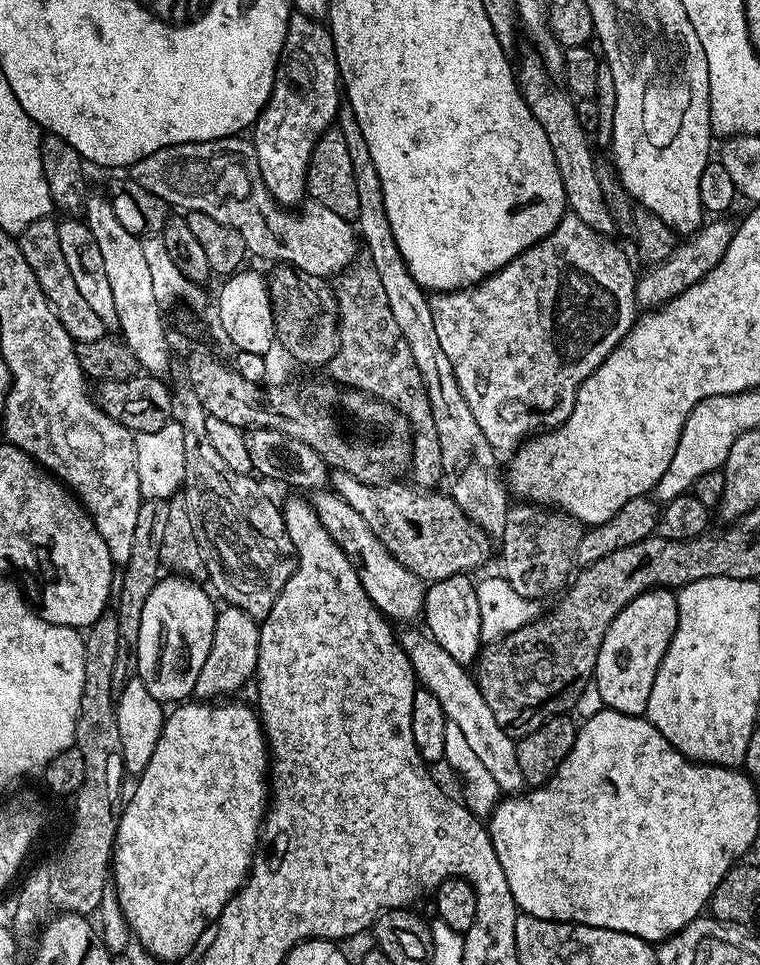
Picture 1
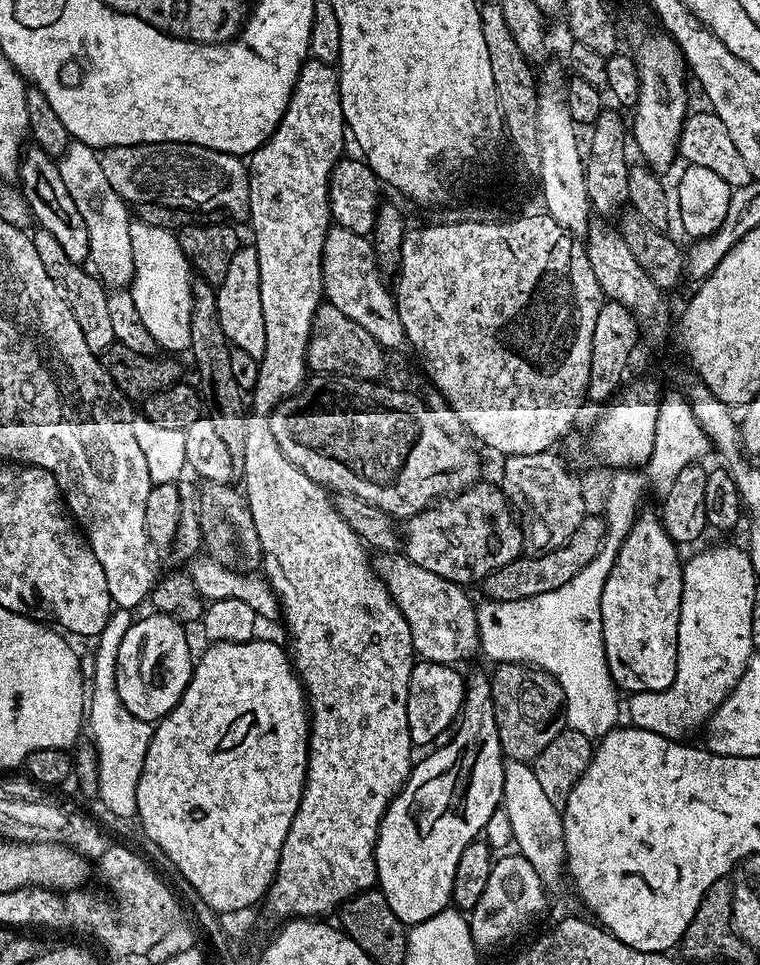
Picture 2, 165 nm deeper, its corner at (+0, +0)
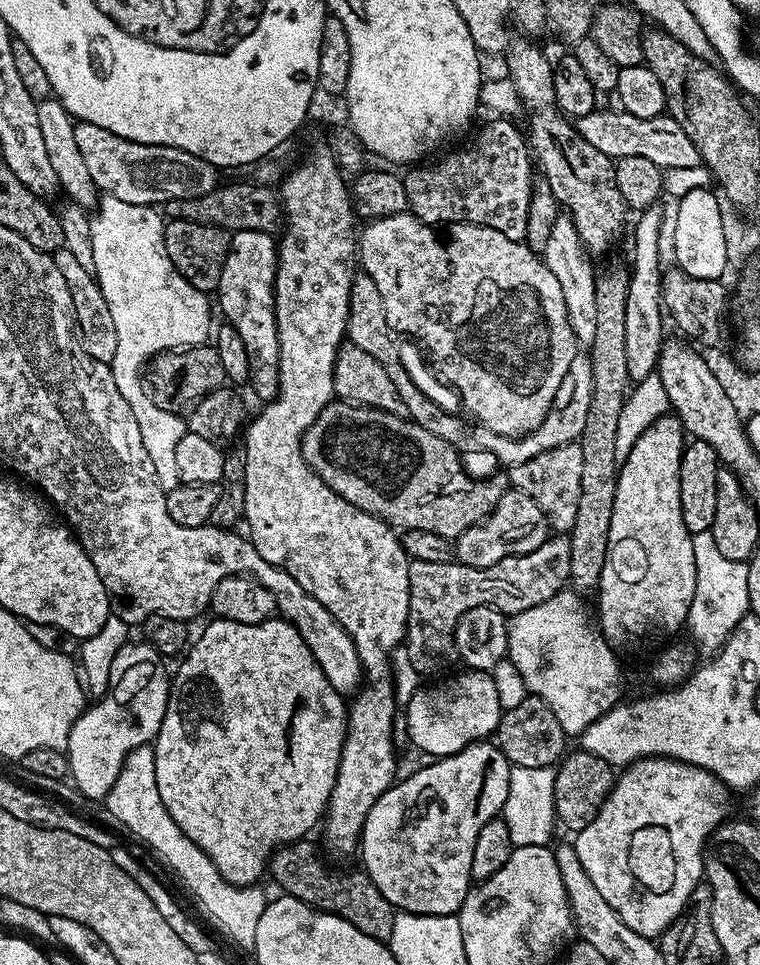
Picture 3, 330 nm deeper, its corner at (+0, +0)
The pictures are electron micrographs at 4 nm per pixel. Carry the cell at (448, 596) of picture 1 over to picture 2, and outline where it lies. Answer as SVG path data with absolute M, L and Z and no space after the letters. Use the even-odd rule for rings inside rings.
M478 672L467 677L455 732L448 744L439 745L432 750L434 752L413 765L408 780L399 794L392 797L379 825L374 854L377 885L391 910L405 926L420 924L451 905L454 873L462 852L483 833L490 815L501 807L503 801L506 758L501 750L492 683L487 673Z

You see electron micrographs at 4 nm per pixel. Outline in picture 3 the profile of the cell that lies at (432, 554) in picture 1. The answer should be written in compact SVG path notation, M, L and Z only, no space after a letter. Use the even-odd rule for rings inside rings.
M509 490L502 494L498 506L485 520L479 520L456 537L454 556L459 563L466 566L485 568L494 566L494 562L502 562L502 558L521 556L530 550L538 550L538 546L542 546L549 535L548 520L542 514L538 502L534 502L530 494Z

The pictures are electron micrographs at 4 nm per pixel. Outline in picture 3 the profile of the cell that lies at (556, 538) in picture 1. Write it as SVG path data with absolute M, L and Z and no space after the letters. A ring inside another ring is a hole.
M579 443L558 446L554 450L546 450L538 454L538 458L530 458L530 462L511 465L507 469L508 483L515 491L530 494L534 502L542 510L548 520L549 529L556 534L567 534L572 531L574 517L578 515L578 497L582 495L582 450Z

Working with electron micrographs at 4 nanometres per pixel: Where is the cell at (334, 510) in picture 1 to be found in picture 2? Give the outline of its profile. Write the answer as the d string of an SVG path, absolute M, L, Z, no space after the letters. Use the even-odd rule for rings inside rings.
M380 554L375 557L374 567L376 575L387 586L388 592L392 596L392 601L396 603L402 610L402 618L406 618L406 626L410 626L410 638L412 639L412 651L421 660L429 660L430 662L438 662L439 664L451 664L453 666L463 665L463 660L468 660L472 655L480 652L480 635L478 634L478 618L476 617L477 605L472 604L472 600L467 596L465 589L461 585L450 582L446 578L442 578L438 574L430 574L430 570L422 570L422 566L418 566L414 561L409 560L403 554Z

